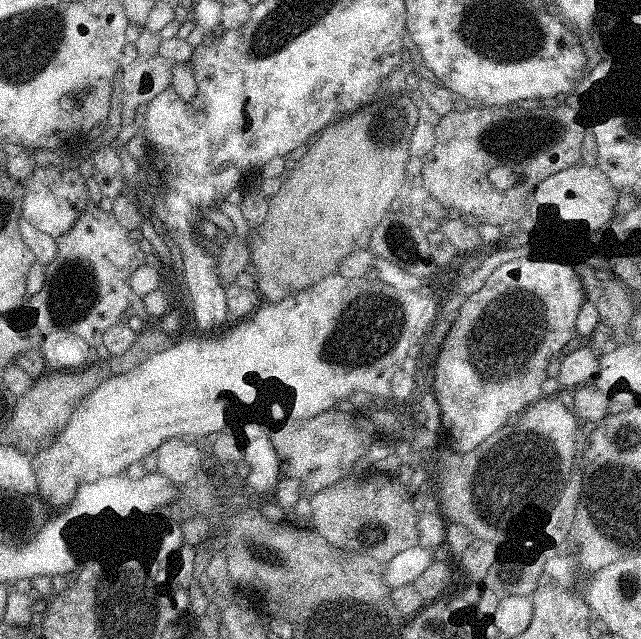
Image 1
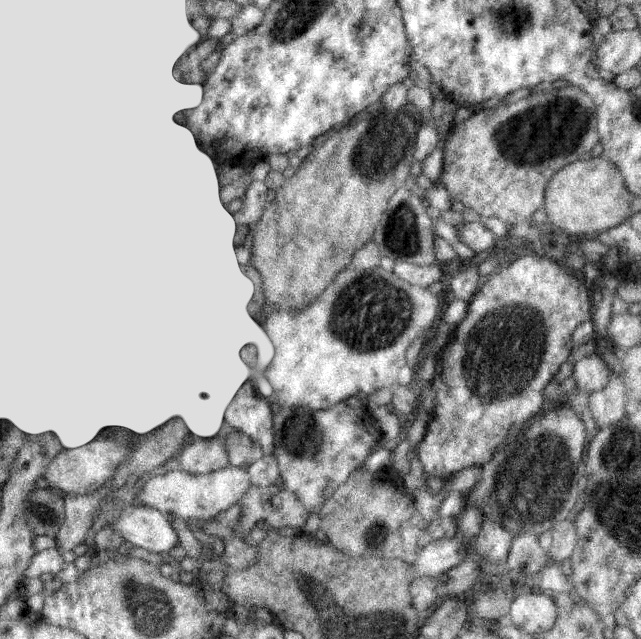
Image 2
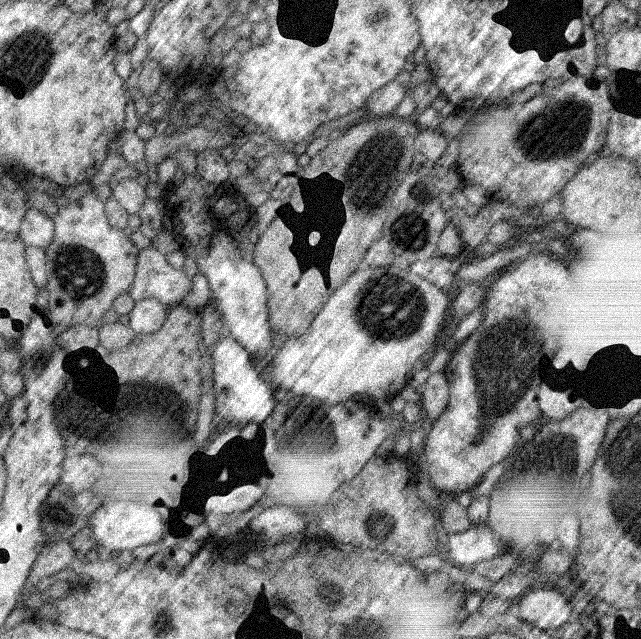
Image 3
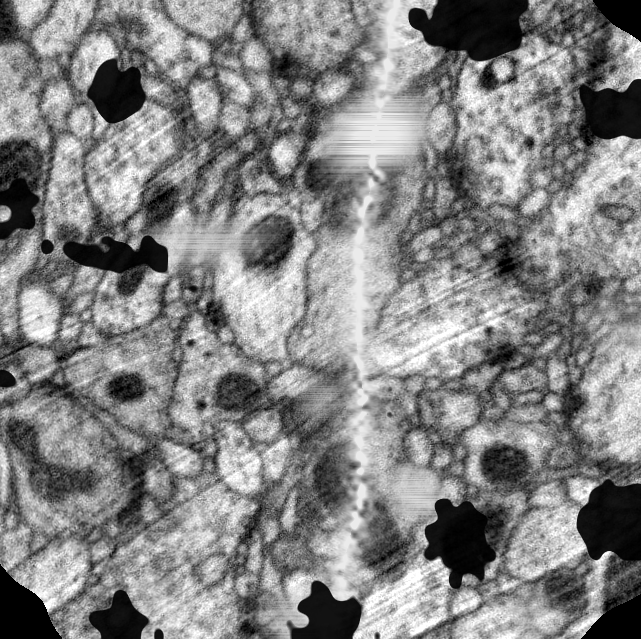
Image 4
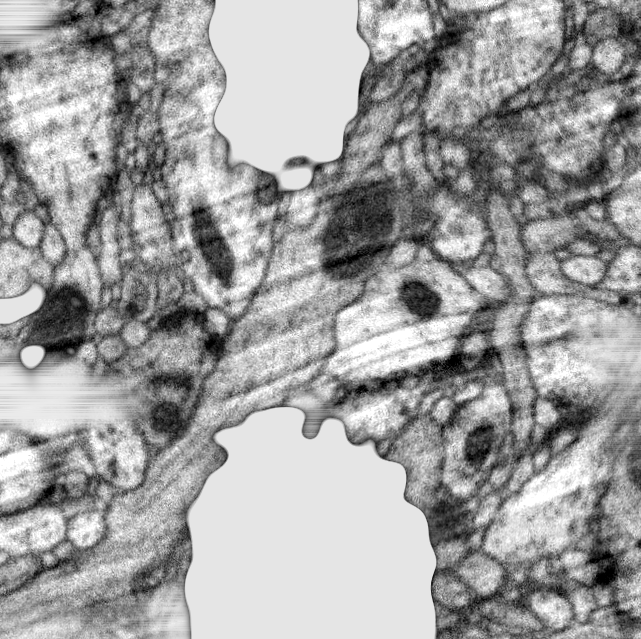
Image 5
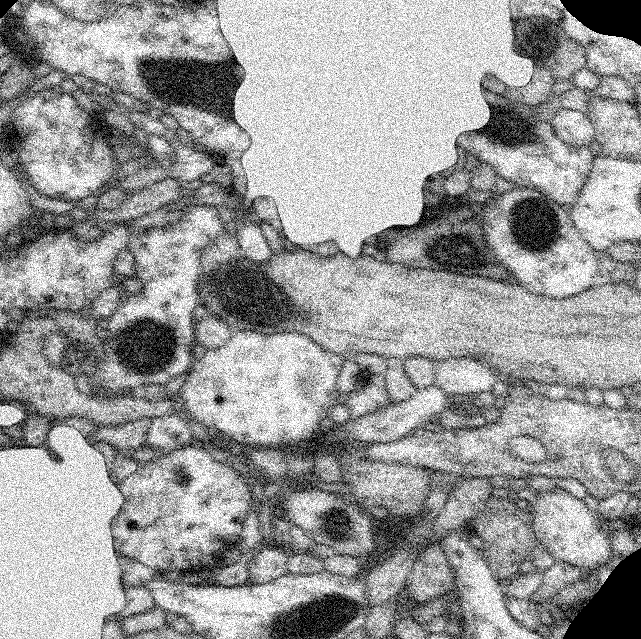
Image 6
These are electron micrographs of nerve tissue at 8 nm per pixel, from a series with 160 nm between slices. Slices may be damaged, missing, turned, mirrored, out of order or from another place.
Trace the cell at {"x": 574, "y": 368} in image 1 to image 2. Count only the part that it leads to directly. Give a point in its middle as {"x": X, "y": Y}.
{"x": 591, "y": 374}

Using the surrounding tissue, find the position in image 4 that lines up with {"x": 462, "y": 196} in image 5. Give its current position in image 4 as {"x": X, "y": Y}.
{"x": 321, "y": 112}

